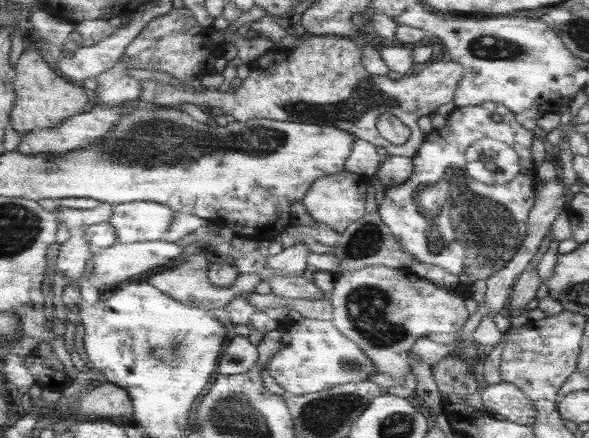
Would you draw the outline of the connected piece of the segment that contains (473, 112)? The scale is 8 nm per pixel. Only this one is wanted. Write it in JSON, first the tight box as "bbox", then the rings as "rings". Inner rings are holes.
{"bbox":[378,101,536,283],"rings":[[[486,101],[476,107],[456,107],[446,117],[446,123],[442,129],[434,129],[424,137],[420,149],[412,157],[414,169],[410,177],[402,185],[392,187],[384,193],[384,199],[378,207],[380,221],[390,229],[394,239],[414,259],[414,263],[442,267],[452,275],[466,273],[470,275],[472,283],[488,279],[490,275],[506,267],[506,263],[516,255],[518,247],[522,245],[522,239],[526,237],[526,219],[534,205],[534,183],[536,183],[536,167],[532,163],[534,159],[532,159],[532,149],[530,149],[532,143],[534,139],[532,139],[530,127],[522,123],[520,119],[516,119],[516,115],[512,115],[500,103]],[[490,115],[500,115],[504,119],[500,119],[500,123],[494,123]],[[482,137],[498,139],[516,151],[520,171],[512,181],[504,185],[484,185],[466,177],[464,157],[462,157],[464,149]]]}

